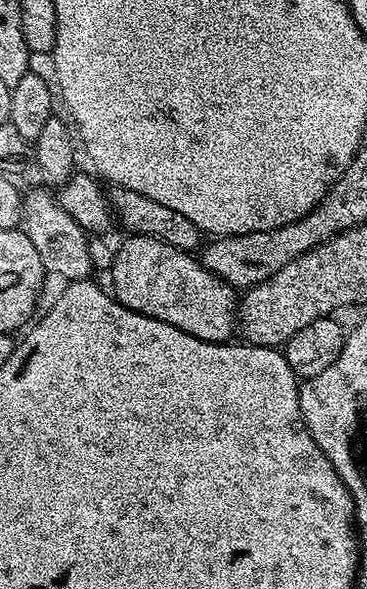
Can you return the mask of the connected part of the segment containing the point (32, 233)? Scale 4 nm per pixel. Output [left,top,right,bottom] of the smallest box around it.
[21,188,91,282]

